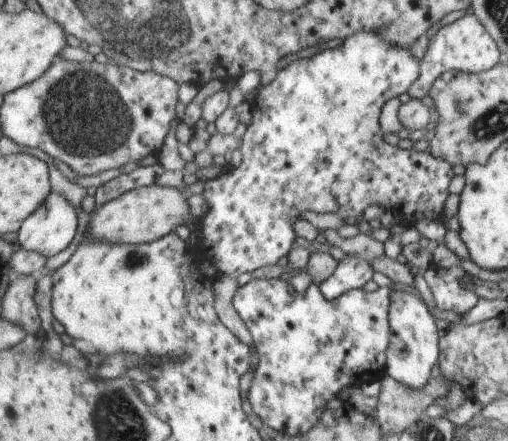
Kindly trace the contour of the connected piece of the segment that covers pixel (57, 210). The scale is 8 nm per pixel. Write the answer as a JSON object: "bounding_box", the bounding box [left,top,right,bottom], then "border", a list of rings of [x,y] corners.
{"bounding_box":[19,192,80,257],"border":[[[52,192],[47,202],[24,223],[23,229],[19,231],[19,243],[22,249],[40,252],[48,257],[58,255],[63,249],[68,249],[80,229],[80,214],[78,208],[68,196],[63,193]]]}

